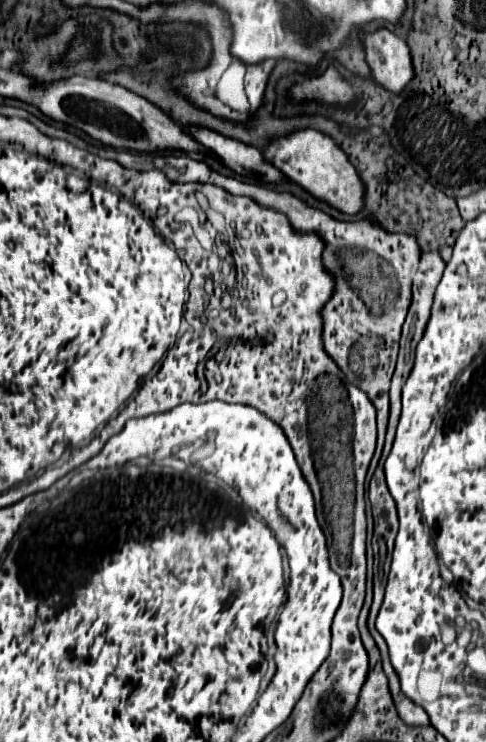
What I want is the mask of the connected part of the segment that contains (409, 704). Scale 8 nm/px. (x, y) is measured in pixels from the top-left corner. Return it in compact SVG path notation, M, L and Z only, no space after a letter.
M373 637L379 645L379 651L381 651L381 657L383 657L383 671L389 679L389 689L391 689L391 695L393 695L393 701L395 701L395 707L399 711L399 717L407 723L407 725L429 725L429 717L425 715L423 707L419 707L417 703L413 703L407 695L403 695L401 687L399 687L399 677L395 673L395 669L391 667L389 663L389 655L387 655L387 645L381 637Z

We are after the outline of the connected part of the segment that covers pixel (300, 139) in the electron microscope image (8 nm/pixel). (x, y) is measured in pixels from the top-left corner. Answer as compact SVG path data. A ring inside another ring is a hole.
M313 129L297 131L269 143L263 155L291 181L299 183L303 189L307 189L313 197L325 201L329 207L347 215L357 215L365 207L365 185L359 179L355 167L349 163L347 155L335 145L331 137Z

